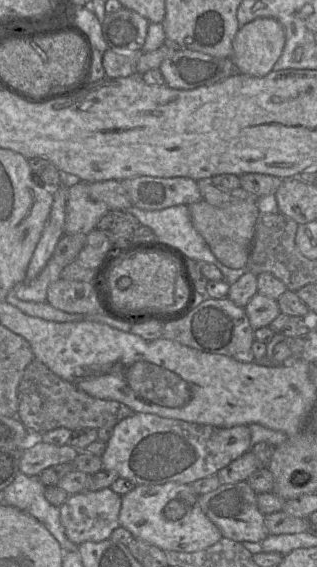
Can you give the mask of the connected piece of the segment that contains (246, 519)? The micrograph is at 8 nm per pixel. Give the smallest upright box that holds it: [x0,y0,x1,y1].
[198,481,268,542]

